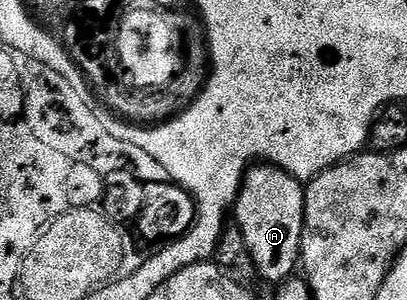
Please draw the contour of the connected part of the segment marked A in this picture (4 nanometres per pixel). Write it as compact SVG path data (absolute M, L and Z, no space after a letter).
M254 164L241 181L236 210L235 225L242 230L246 251L258 275L272 284L280 284L294 277L301 260L305 219L305 186L302 179L283 172L278 166Z

